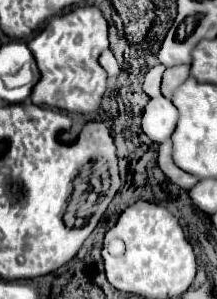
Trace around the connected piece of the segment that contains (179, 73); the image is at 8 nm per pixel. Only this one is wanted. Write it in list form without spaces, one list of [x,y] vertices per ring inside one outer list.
[[[172,66],[166,68],[164,78],[162,78],[162,94],[166,98],[172,98],[172,92],[190,76],[190,66]]]

